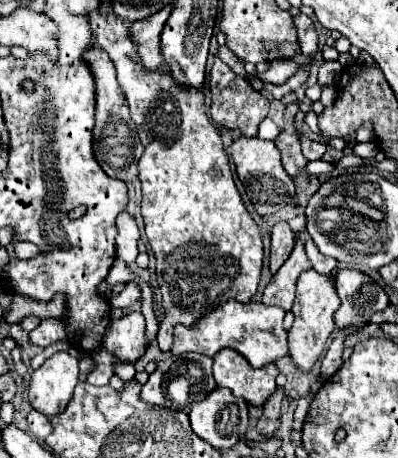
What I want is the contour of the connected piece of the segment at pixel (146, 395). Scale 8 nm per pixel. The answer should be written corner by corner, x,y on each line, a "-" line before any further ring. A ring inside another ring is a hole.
156,370
150,380
142,386
140,390
140,398
142,402
148,402
148,404
154,404
154,406
168,406
168,398
164,394
164,374
160,370

